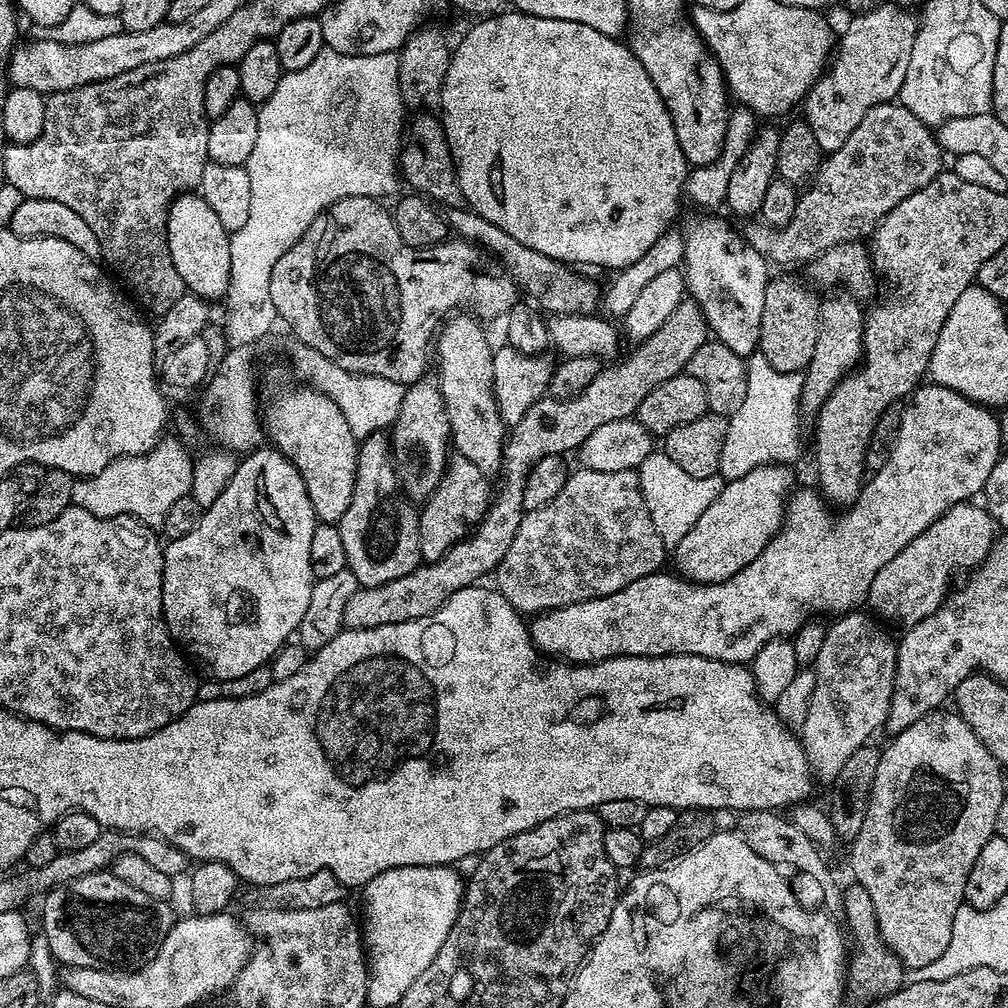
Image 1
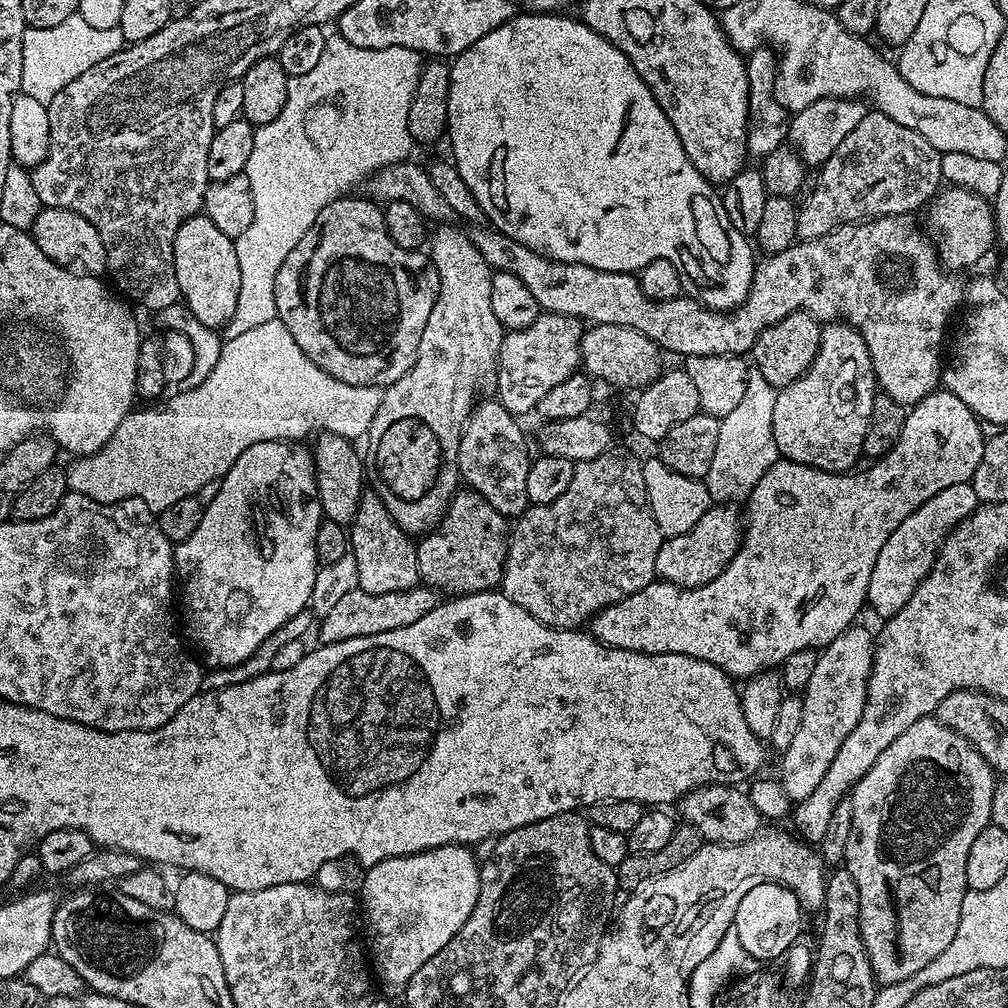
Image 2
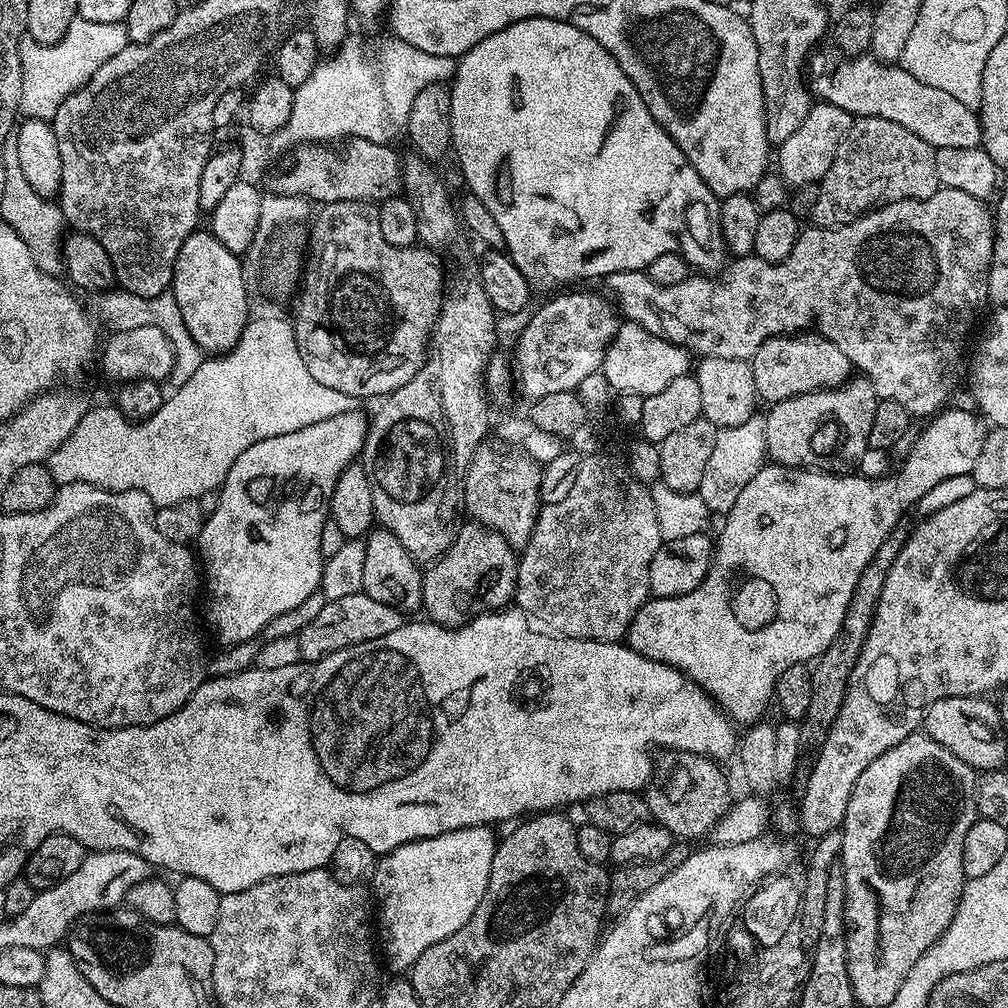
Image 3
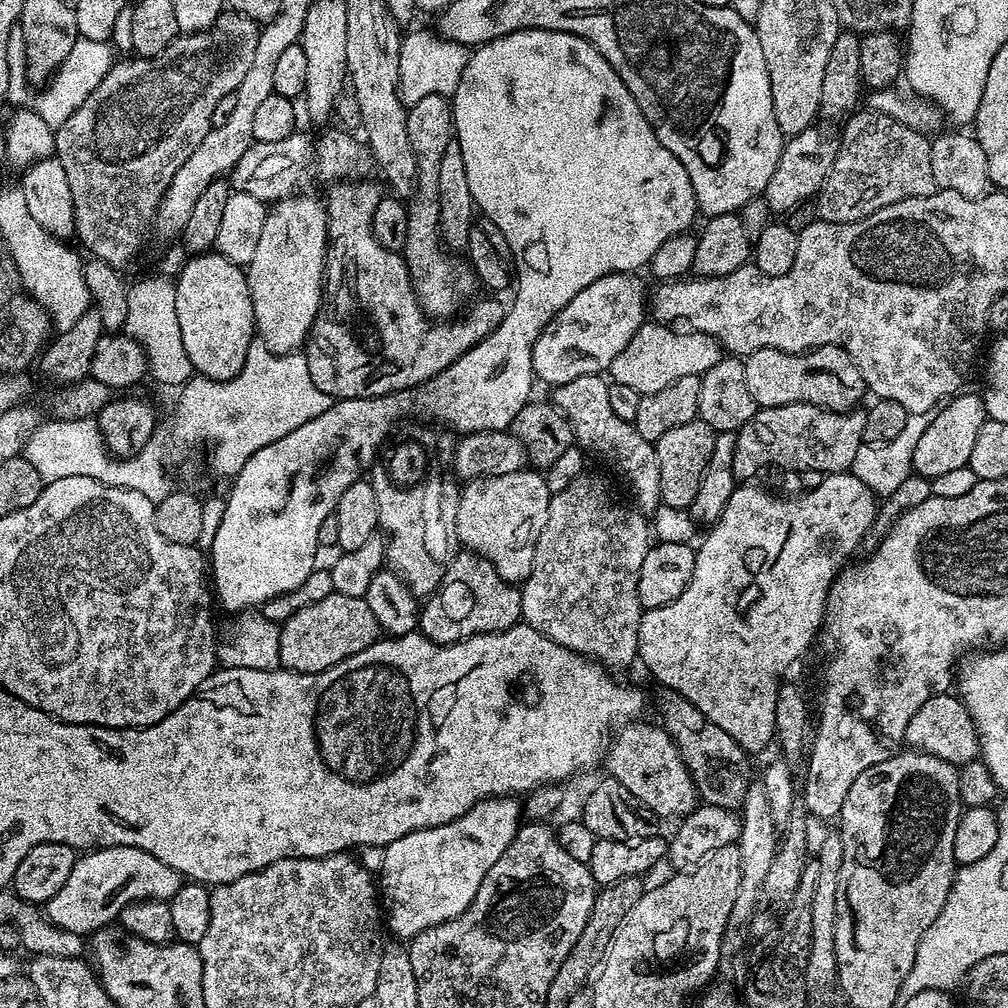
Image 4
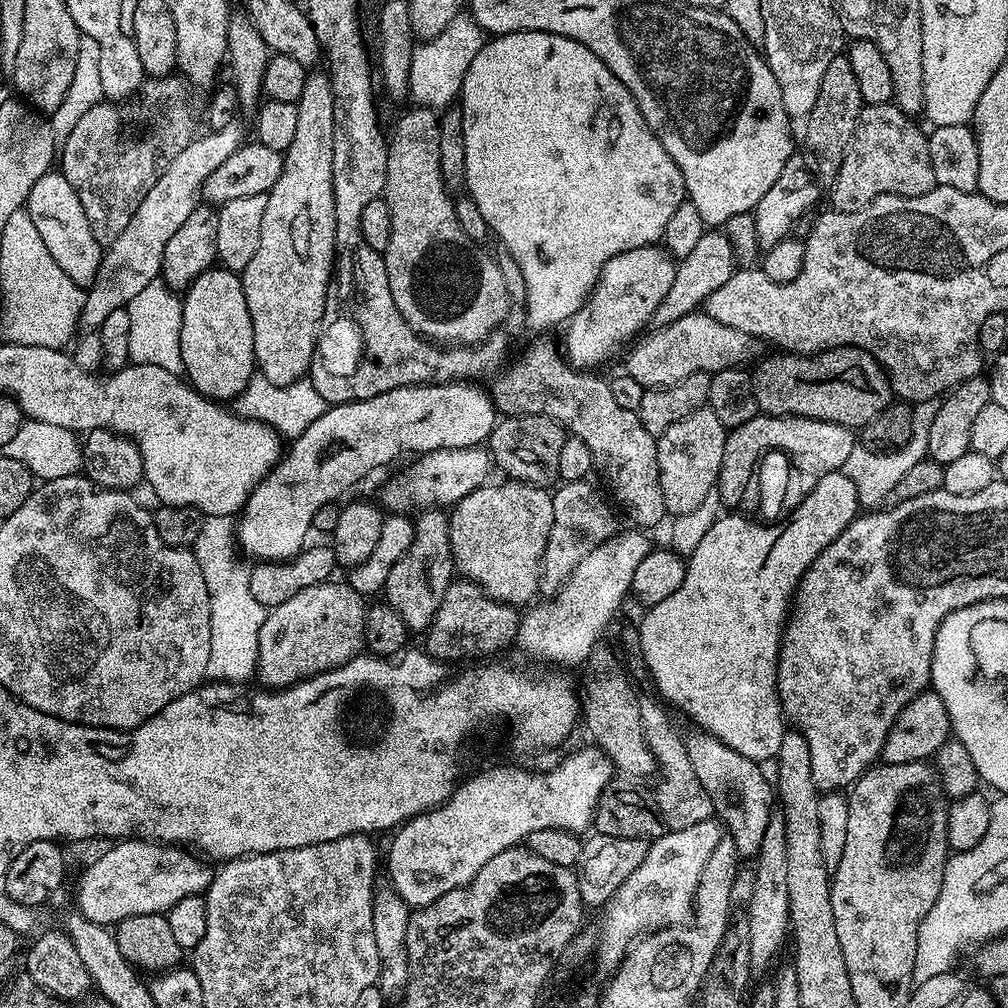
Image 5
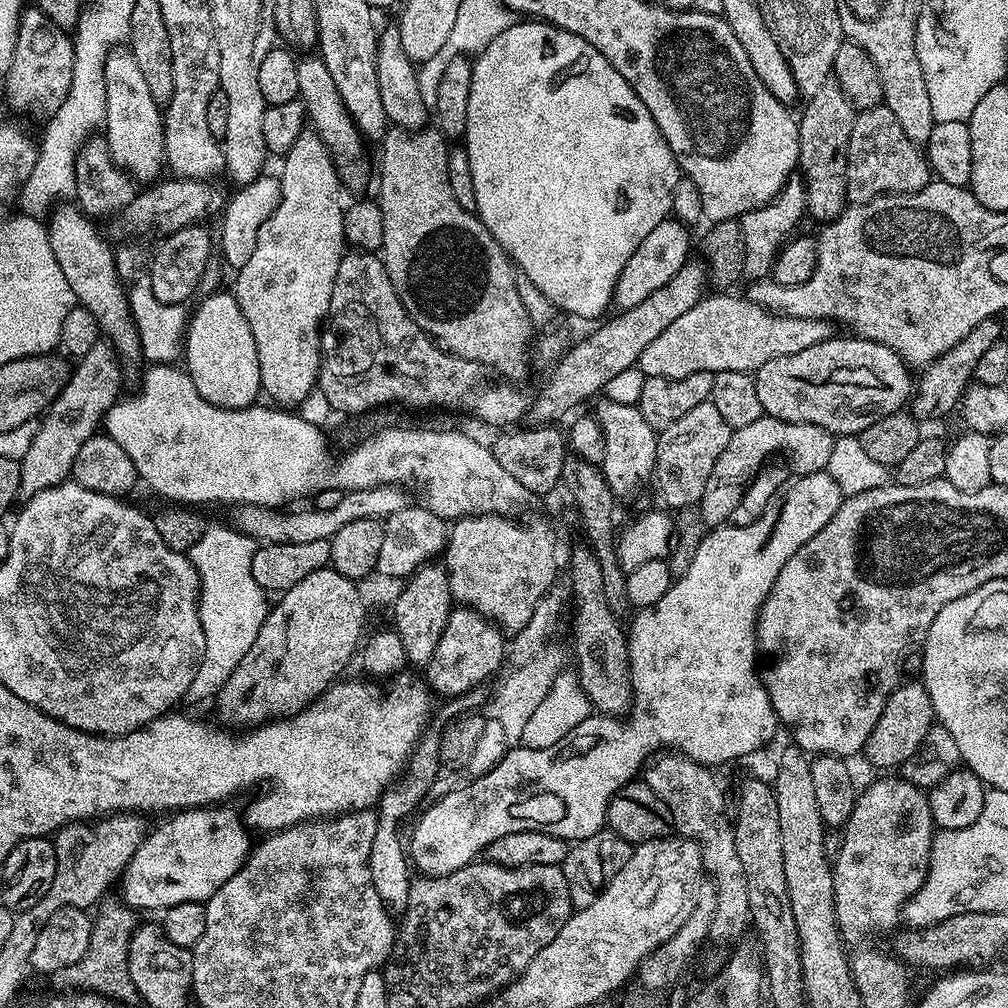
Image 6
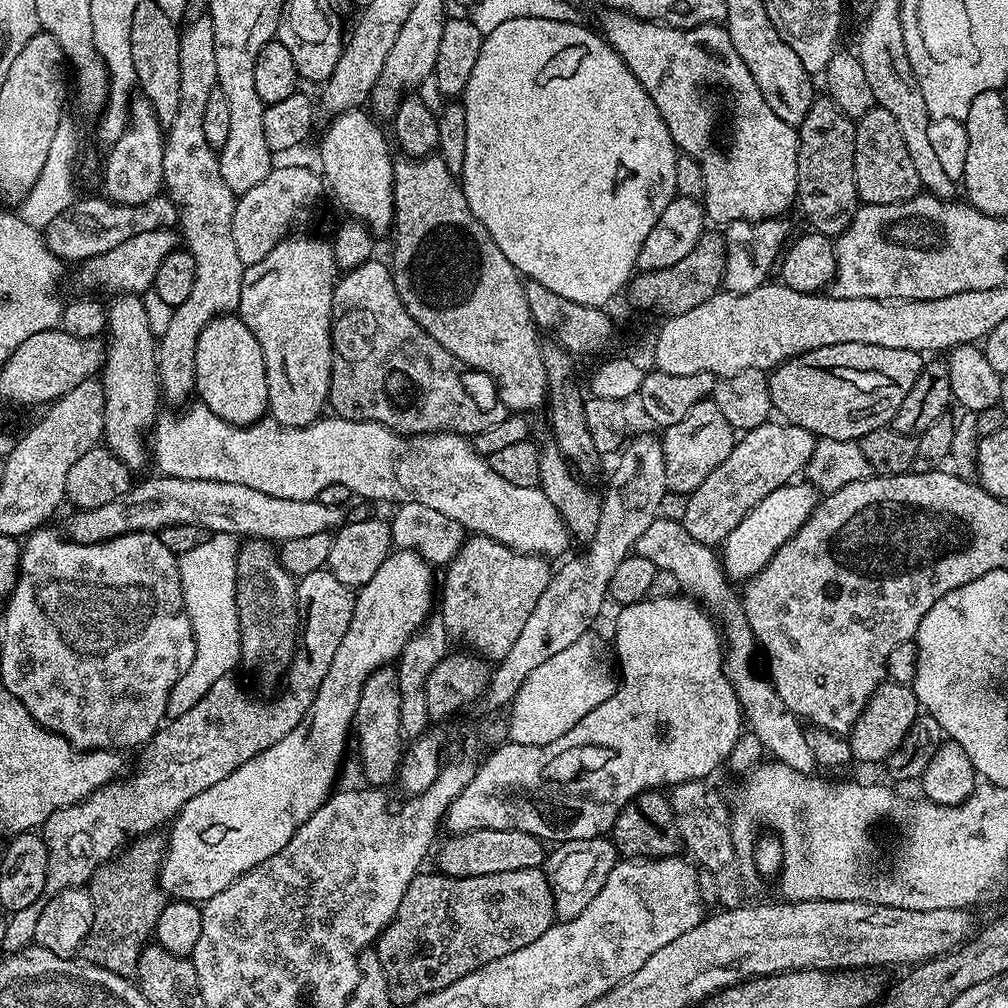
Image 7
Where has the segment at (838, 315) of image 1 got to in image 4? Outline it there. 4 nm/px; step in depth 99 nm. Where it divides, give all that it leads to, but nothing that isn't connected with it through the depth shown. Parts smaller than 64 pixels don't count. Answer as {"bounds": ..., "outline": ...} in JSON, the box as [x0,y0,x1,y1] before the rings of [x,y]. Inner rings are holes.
{"bounds":[733,404,865,482],"outline":[[[791,404],[777,408],[761,408],[735,433],[733,474],[740,482],[752,482],[767,464],[781,464],[796,472],[835,474],[851,469],[854,454],[865,443],[864,412],[831,412],[813,404]]]}

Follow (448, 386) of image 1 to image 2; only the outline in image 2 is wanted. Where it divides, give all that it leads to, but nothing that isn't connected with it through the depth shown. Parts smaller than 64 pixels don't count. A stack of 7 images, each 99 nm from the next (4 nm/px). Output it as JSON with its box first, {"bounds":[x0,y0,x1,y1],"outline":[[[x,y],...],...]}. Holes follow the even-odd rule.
{"bounds":[458,399,533,518],"outline":[[[481,399],[473,407],[468,423],[464,426],[464,433],[460,436],[458,450],[460,478],[471,491],[482,494],[482,498],[486,498],[486,502],[490,502],[490,506],[494,506],[494,510],[498,510],[505,518],[519,518],[530,507],[526,494],[526,474],[530,470],[533,457],[528,456],[528,444],[524,441],[523,430],[520,429],[521,421],[505,410],[499,399],[491,399]]]}

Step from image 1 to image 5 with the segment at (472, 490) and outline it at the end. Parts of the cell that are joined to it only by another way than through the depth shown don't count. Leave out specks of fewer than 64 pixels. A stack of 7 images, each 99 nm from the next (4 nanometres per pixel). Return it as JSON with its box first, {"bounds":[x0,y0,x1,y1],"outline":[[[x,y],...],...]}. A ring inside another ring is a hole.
{"bounds":[426,578,521,662],"outline":[[[467,578],[453,579],[452,585],[446,590],[442,598],[442,606],[438,606],[438,614],[434,614],[432,624],[428,627],[426,651],[429,656],[445,662],[460,662],[463,656],[476,656],[472,658],[488,658],[491,652],[500,652],[503,648],[512,648],[516,631],[520,625],[521,613],[511,604],[504,604],[495,600],[490,594],[484,592],[482,585],[475,580]]]}

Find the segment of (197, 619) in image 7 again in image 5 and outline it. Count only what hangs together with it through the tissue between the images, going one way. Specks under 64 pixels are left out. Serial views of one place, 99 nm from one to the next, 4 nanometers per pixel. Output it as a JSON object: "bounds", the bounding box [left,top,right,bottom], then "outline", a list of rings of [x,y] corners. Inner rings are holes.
{"bounds":[194,516,266,682],"outline":[[[205,516],[194,545],[210,594],[210,662],[206,662],[204,675],[212,682],[248,682],[256,676],[258,634],[266,615],[262,602],[250,594],[249,569],[240,565],[236,526],[231,516]]]}

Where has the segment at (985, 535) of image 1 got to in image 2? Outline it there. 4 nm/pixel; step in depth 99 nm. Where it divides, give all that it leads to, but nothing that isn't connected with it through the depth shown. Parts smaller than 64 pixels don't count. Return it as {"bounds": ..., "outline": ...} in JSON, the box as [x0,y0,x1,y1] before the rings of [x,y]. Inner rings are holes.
{"bounds":[867,482,980,617],"outline":[[[970,482],[955,483],[933,498],[928,498],[890,534],[879,551],[878,562],[875,563],[868,587],[867,601],[880,617],[893,616],[910,600],[914,590],[931,570],[945,537],[966,517],[972,515],[979,505],[980,501]]]}

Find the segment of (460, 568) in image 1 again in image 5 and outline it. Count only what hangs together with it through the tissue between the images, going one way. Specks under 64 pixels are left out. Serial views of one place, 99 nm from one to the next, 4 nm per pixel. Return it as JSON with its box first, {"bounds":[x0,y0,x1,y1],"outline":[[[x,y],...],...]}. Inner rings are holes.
{"bounds":[256,578,366,690],"outline":[[[329,578],[321,581],[320,584],[306,586],[304,590],[298,590],[298,594],[294,594],[294,598],[286,598],[286,602],[282,602],[276,608],[271,609],[265,615],[262,622],[262,630],[258,634],[258,662],[256,663],[256,676],[259,683],[269,690],[277,688],[288,688],[291,684],[296,684],[300,680],[307,680],[310,676],[317,676],[320,672],[329,672],[338,666],[342,666],[346,662],[350,662],[355,656],[361,655],[362,649],[365,647],[364,642],[364,614],[366,611],[365,597],[359,592],[355,592],[349,584],[336,581],[336,578]]]}

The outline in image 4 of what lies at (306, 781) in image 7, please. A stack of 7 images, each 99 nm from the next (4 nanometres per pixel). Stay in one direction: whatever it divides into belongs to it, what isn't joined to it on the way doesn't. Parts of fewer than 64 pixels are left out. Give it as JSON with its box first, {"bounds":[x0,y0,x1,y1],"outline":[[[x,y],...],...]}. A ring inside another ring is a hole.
{"bounds":[46,846,182,937],"outline":[[[130,846],[117,848],[98,848],[88,850],[77,859],[74,870],[70,870],[70,878],[54,898],[50,898],[46,905],[46,915],[51,924],[57,924],[62,930],[70,930],[74,934],[87,937],[100,928],[107,928],[119,917],[120,911],[139,900],[169,901],[174,894],[178,894],[182,883],[180,873],[170,866],[158,862],[154,854],[146,854],[146,850],[138,850]]]}

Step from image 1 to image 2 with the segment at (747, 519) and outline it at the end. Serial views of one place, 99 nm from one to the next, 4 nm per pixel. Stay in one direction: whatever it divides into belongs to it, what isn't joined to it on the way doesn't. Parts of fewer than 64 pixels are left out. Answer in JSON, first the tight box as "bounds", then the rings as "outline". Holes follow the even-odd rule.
{"bounds":[656,506,742,588],"outline":[[[713,506],[708,509],[686,534],[678,534],[665,539],[663,546],[658,550],[658,562],[656,563],[657,577],[665,584],[673,584],[679,588],[697,588],[708,584],[734,558],[736,551],[740,549],[742,539],[742,516],[732,506]]]}

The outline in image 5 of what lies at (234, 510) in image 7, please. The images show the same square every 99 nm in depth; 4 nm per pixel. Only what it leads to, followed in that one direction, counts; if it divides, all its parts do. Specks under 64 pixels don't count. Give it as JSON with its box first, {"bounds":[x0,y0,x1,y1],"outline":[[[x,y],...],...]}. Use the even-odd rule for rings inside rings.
{"bounds":[382,446,494,512],"outline":[[[477,446],[474,448],[439,448],[433,452],[425,452],[406,472],[394,477],[386,483],[382,490],[382,500],[392,512],[408,512],[414,506],[424,508],[450,508],[453,507],[466,494],[481,488],[489,481],[490,470],[493,471],[494,461],[492,453],[487,447]]]}

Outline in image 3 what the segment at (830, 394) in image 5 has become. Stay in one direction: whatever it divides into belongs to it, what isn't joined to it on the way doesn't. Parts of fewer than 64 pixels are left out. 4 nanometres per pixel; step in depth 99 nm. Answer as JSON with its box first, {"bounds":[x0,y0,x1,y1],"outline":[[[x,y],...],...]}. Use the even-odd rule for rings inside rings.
{"bounds":[750,330,850,405],"outline":[[[800,330],[786,336],[772,336],[766,342],[762,342],[762,346],[758,346],[750,363],[754,370],[756,395],[761,401],[768,400],[769,405],[798,394],[815,392],[817,388],[837,388],[850,376],[850,365],[842,350],[838,350],[834,342],[830,342],[815,330]]]}

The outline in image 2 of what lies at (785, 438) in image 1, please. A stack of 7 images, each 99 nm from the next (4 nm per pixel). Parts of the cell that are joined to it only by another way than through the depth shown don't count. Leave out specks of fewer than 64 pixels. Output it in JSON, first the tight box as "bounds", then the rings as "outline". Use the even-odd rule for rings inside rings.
{"bounds":[702,368,780,504],"outline":[[[755,368],[748,373],[745,397],[737,409],[720,420],[717,449],[707,474],[702,478],[707,492],[718,504],[730,504],[747,497],[762,474],[776,464],[780,455],[773,436],[773,412],[777,389]]]}

